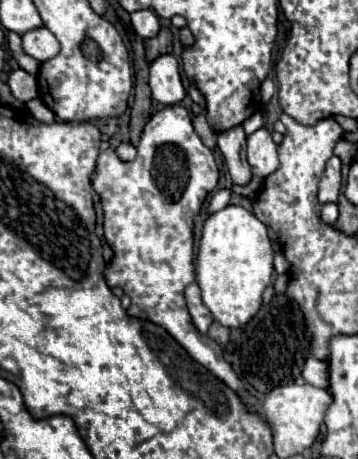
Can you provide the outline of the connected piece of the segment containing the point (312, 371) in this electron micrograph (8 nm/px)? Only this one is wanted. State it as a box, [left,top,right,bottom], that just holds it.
[303,358,329,388]

